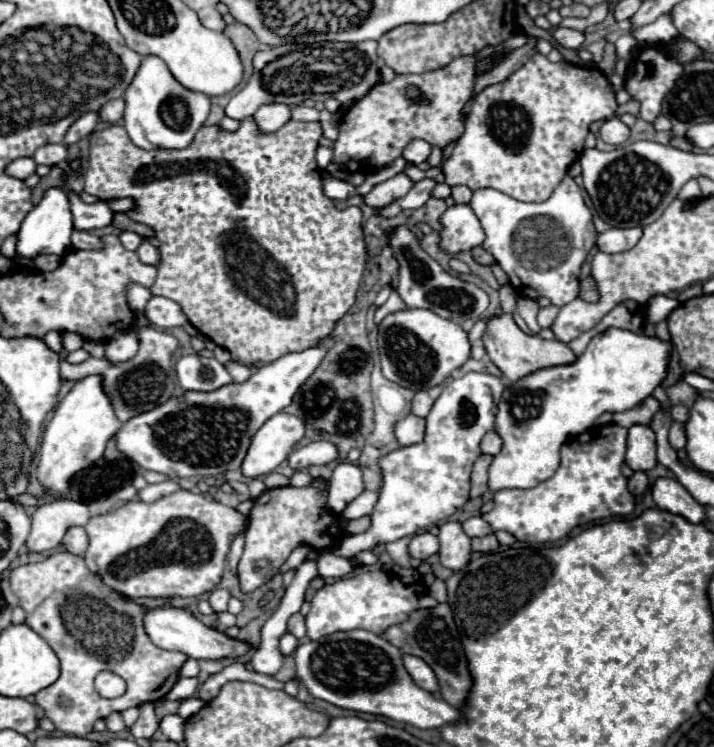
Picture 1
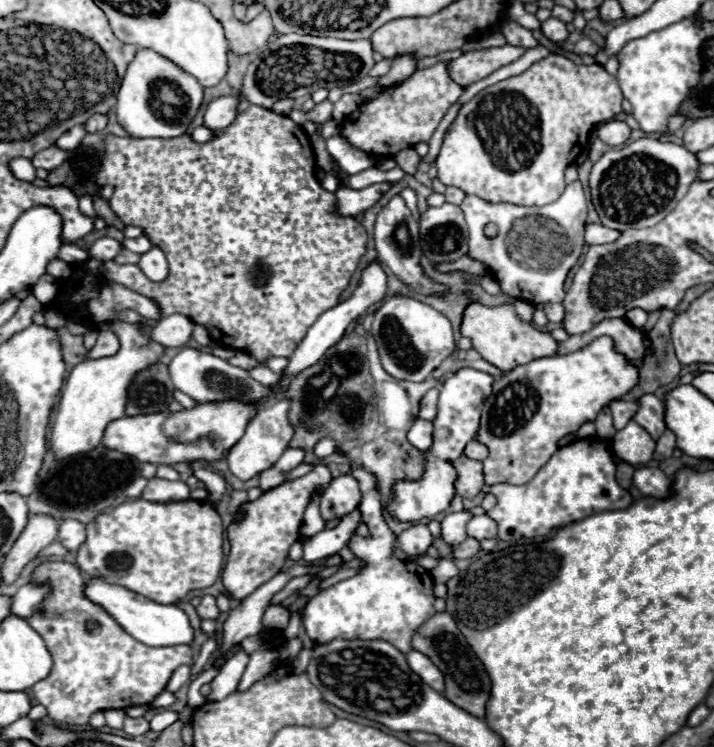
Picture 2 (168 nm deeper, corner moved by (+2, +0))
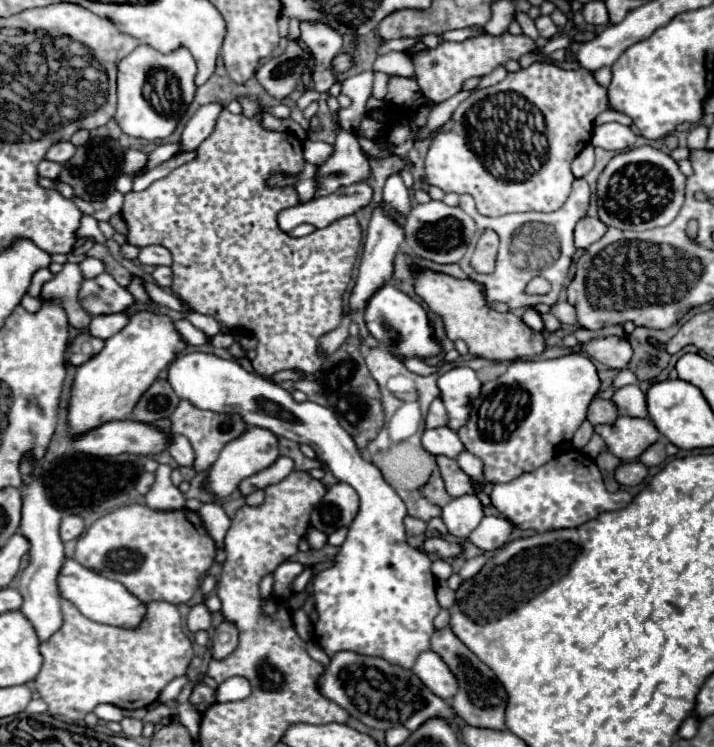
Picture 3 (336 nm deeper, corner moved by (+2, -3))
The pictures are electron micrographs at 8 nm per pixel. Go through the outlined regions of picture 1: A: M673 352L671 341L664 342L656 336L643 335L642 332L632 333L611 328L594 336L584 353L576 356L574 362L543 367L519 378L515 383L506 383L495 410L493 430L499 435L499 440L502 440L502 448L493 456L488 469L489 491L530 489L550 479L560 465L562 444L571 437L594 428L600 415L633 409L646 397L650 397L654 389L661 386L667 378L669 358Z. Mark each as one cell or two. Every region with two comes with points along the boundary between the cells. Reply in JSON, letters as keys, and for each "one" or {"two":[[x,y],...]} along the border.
{"A":"one"}

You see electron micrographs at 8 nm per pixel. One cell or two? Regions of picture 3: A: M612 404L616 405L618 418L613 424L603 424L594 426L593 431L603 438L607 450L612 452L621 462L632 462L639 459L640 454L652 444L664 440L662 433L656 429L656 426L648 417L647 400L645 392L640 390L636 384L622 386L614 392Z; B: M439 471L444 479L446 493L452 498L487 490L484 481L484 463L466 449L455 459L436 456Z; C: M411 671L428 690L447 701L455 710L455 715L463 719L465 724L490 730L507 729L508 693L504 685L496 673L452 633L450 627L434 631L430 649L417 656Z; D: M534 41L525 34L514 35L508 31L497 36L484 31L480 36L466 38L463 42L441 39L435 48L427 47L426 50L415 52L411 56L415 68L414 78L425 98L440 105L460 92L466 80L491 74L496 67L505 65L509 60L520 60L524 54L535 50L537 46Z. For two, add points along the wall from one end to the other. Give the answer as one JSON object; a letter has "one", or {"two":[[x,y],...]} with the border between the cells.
{"A":{"two":[[619,416],[633,416],[647,417]]},"B":{"two":[[455,459],[457,465],[467,475],[470,485],[475,492]]},"C":{"two":[[430,649],[447,665],[458,684],[456,692],[448,702]]},"D":"one"}

